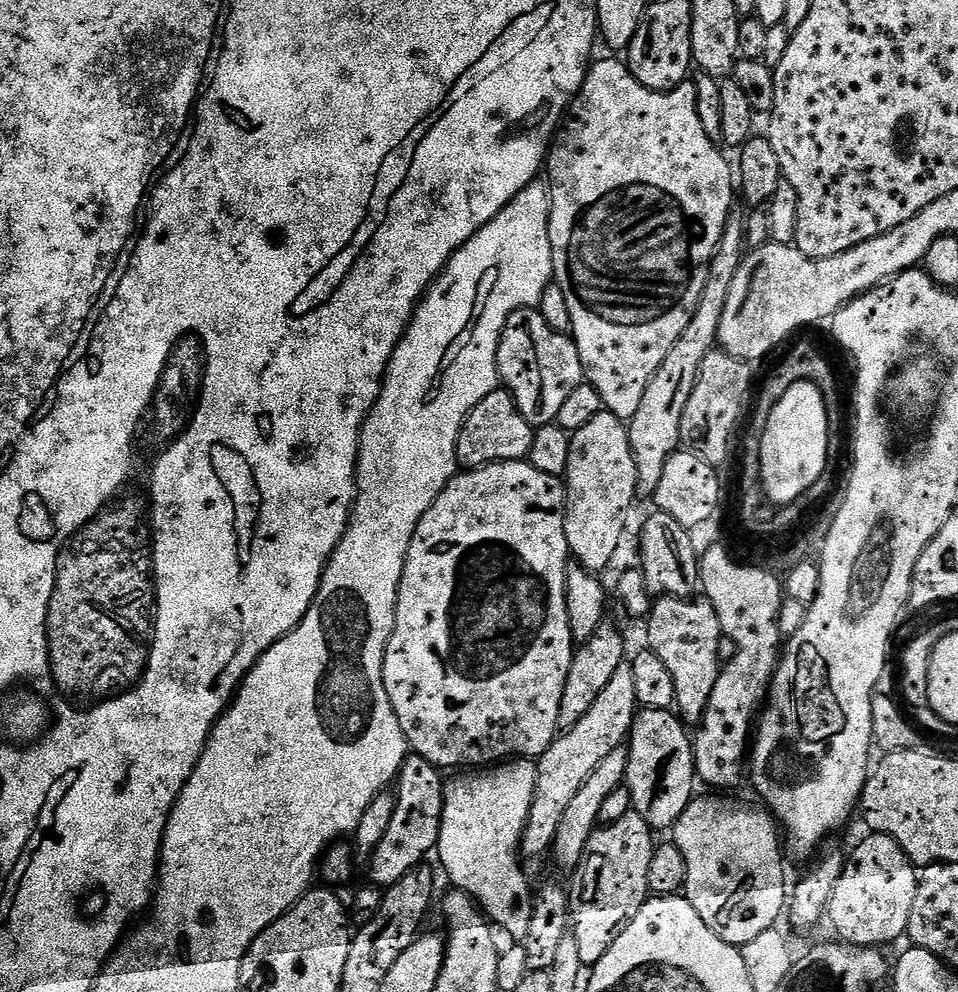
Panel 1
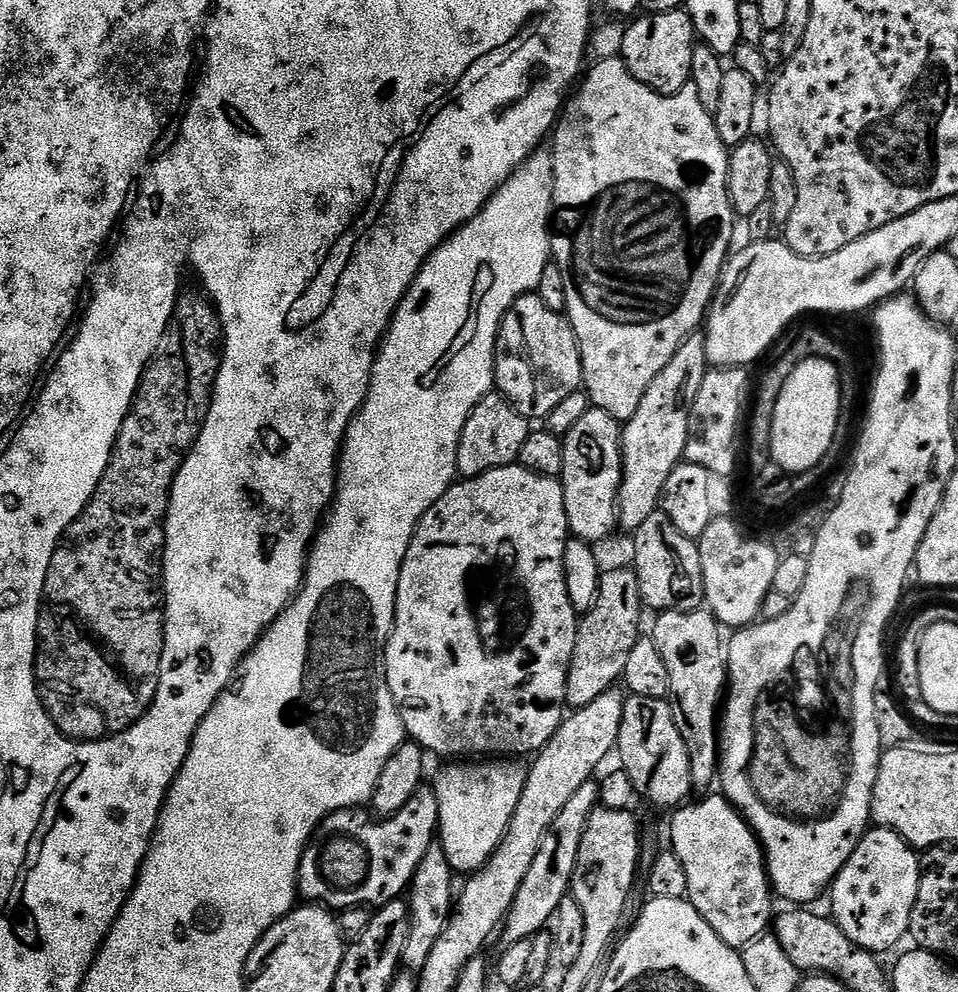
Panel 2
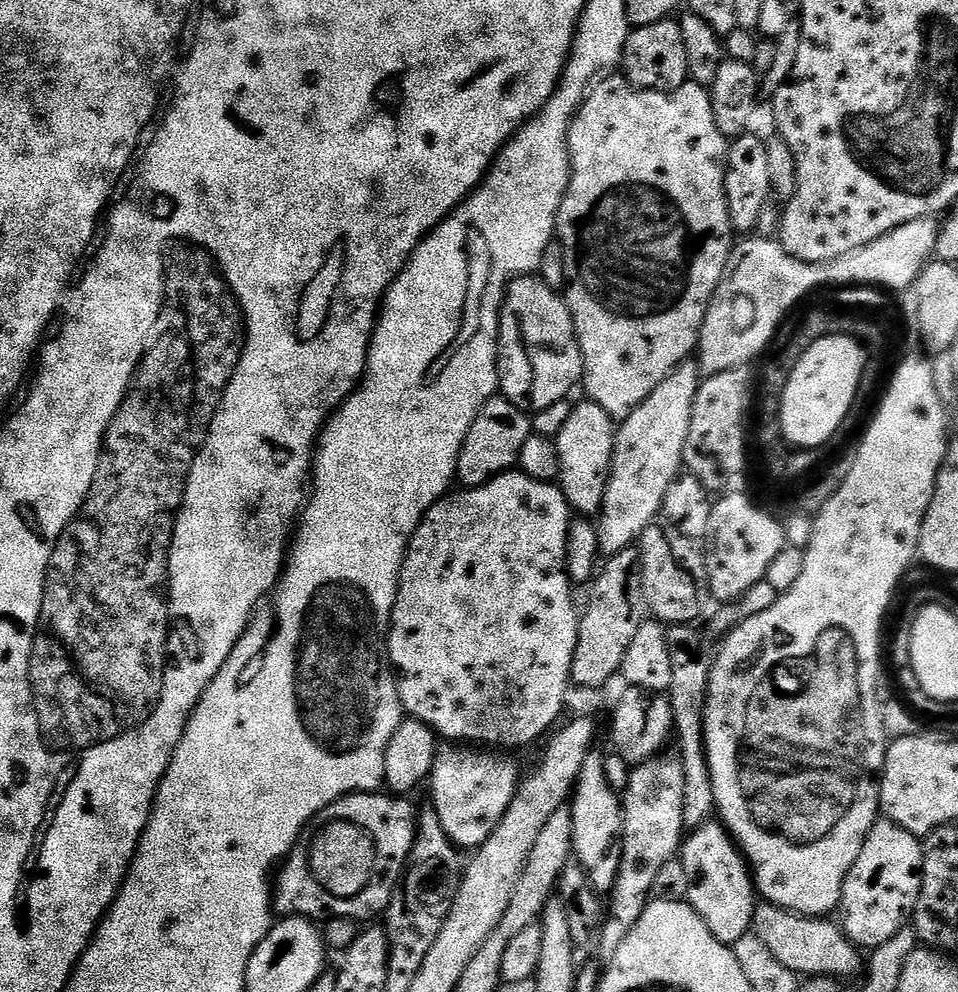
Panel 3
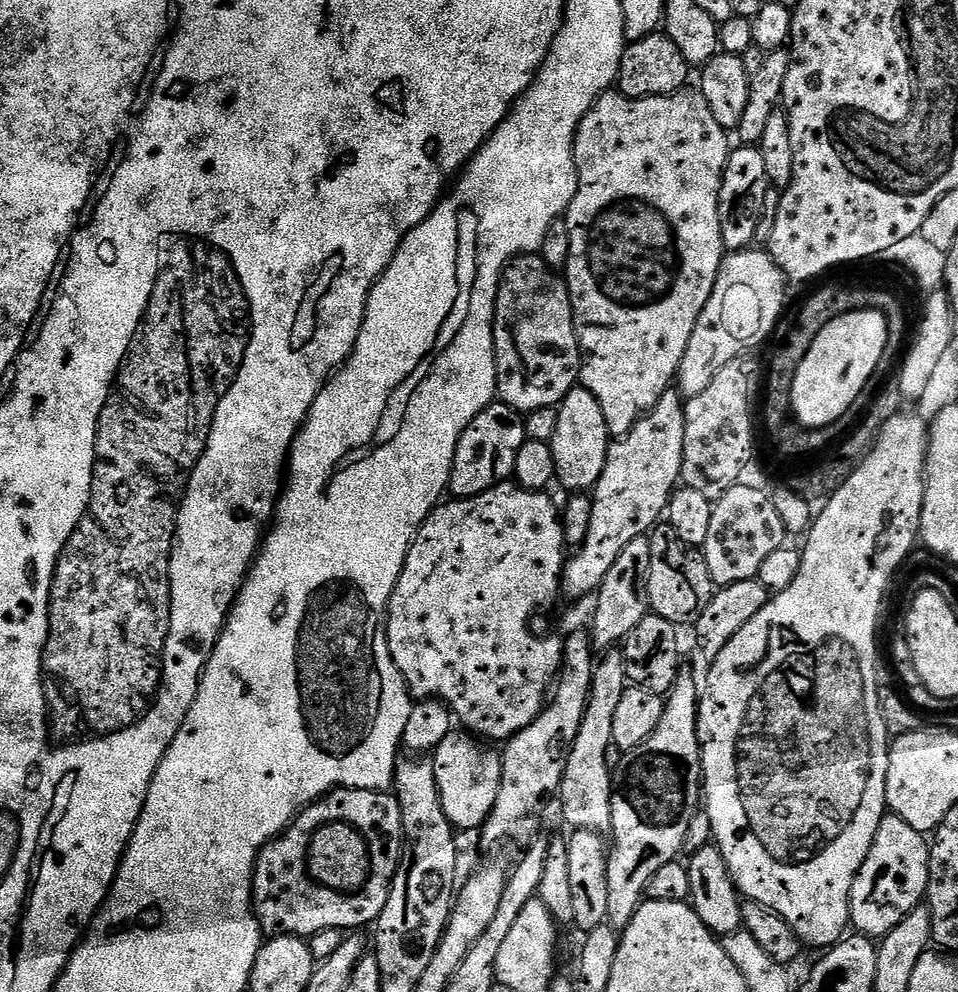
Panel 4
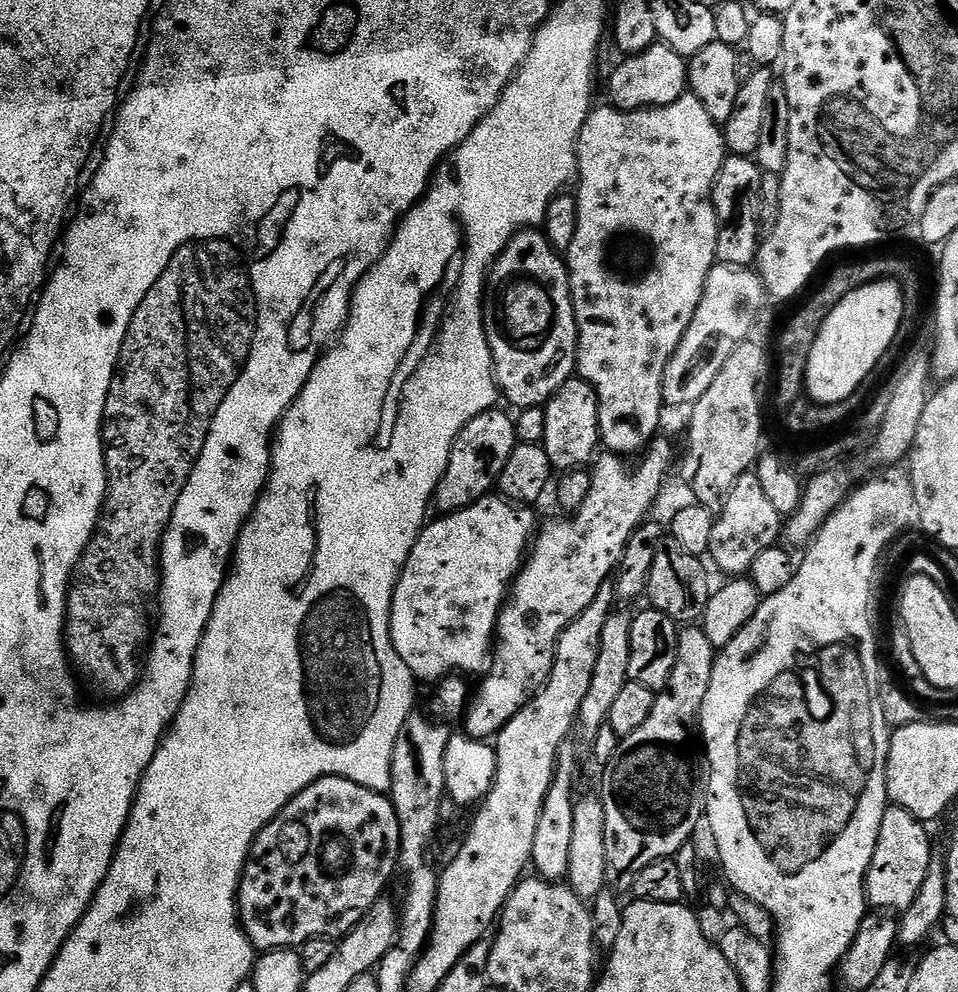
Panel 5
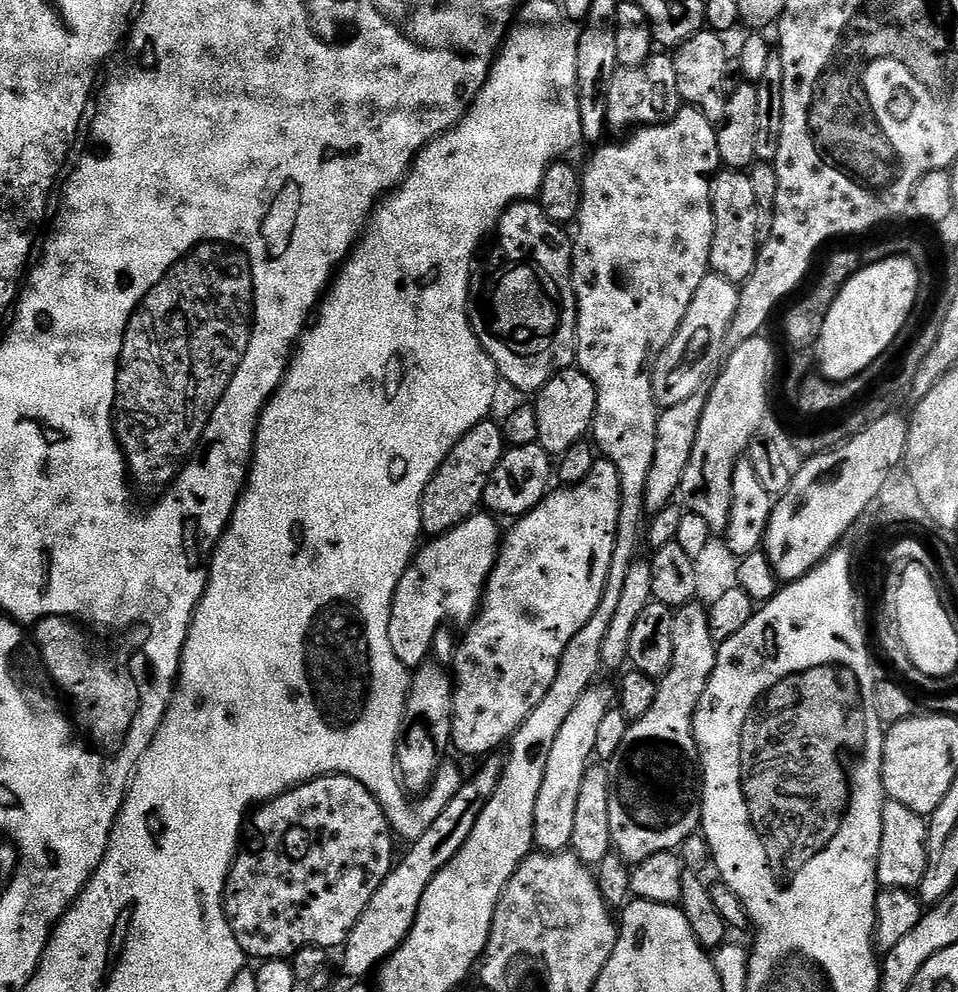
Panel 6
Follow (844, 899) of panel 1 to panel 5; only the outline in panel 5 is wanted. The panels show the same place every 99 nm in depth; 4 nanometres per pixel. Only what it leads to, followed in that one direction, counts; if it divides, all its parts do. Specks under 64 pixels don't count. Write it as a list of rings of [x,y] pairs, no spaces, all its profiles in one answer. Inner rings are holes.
[[[890,806],[882,814],[882,826],[878,830],[878,846],[874,850],[874,858],[864,876],[864,899],[876,910],[903,910],[914,902],[918,890],[922,890],[922,882],[926,882],[926,874],[930,862],[934,858],[932,844],[928,841],[928,832],[921,821],[912,817],[909,812]]]

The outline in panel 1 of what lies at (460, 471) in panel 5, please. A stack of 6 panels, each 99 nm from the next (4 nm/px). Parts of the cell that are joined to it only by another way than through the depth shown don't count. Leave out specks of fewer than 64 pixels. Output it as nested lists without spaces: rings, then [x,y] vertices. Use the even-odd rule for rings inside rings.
[[[497,390],[486,394],[478,406],[466,418],[456,443],[456,463],[461,469],[484,468],[488,464],[501,464],[511,460],[524,460],[530,454],[534,442],[534,429],[522,418],[516,408],[512,393]]]

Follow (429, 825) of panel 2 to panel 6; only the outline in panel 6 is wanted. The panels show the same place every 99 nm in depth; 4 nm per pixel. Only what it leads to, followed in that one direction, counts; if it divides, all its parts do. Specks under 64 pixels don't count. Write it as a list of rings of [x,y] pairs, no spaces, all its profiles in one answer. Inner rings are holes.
[[[335,774],[318,776],[306,784],[298,784],[294,788],[289,788],[281,796],[276,796],[273,800],[259,805],[251,813],[246,835],[239,845],[224,887],[224,913],[230,922],[230,930],[234,934],[234,938],[238,938],[238,946],[244,951],[245,957],[257,956],[257,961],[263,962],[291,958],[302,946],[318,946],[325,950],[339,949],[347,940],[354,922],[358,922],[358,918],[362,918],[362,910],[366,910],[366,906],[370,906],[370,898],[374,898],[374,890],[378,890],[378,886],[382,886],[382,882],[386,882],[386,878],[392,872],[394,863],[392,840],[394,841],[392,826],[388,823],[380,803],[370,794],[370,790],[366,790],[366,786],[362,786],[362,782],[349,776]]]

